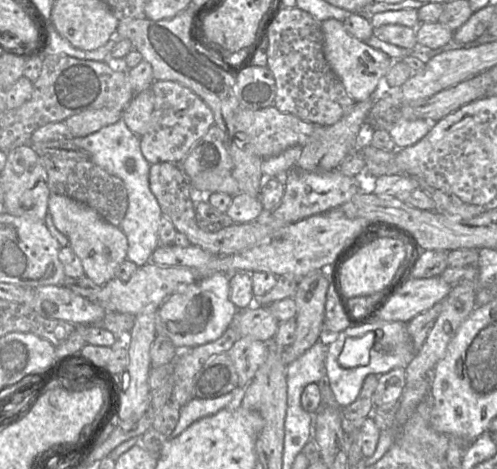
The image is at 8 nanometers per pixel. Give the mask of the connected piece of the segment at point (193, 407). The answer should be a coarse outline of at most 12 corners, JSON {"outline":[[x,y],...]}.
{"outline":[[239,387],[217,398],[193,398],[180,408],[180,418],[169,438],[195,421],[235,404]]}

